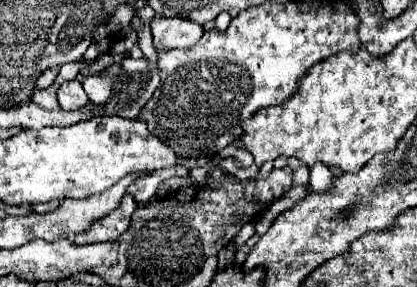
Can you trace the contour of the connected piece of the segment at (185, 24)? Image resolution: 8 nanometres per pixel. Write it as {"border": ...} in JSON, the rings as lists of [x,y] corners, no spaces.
{"border":[[[154,16],[150,20],[150,30],[156,48],[190,48],[204,34],[204,28],[196,22],[164,16]]]}

